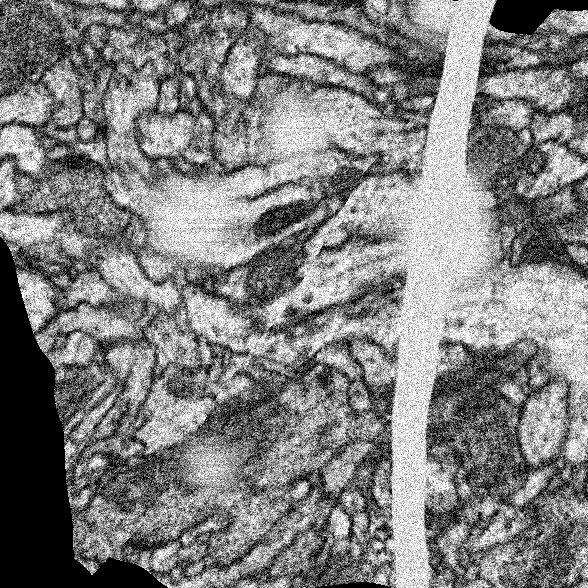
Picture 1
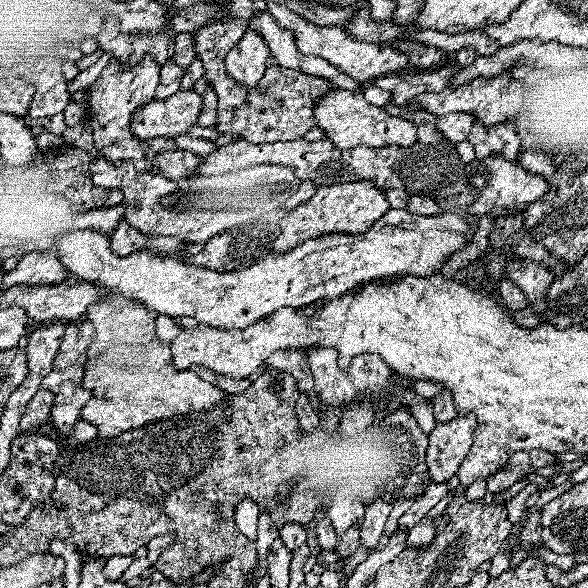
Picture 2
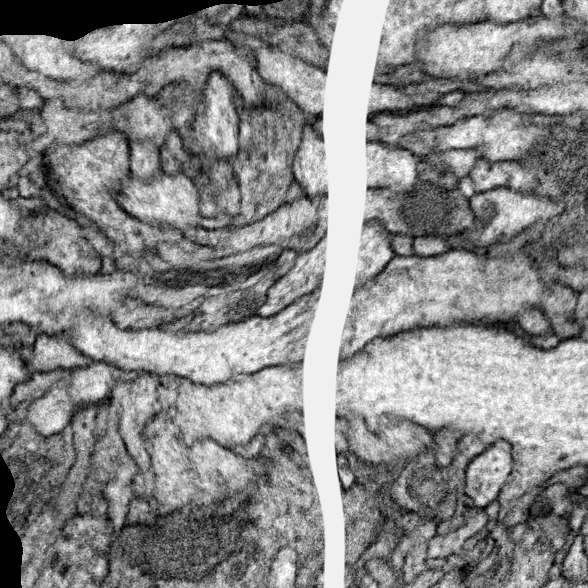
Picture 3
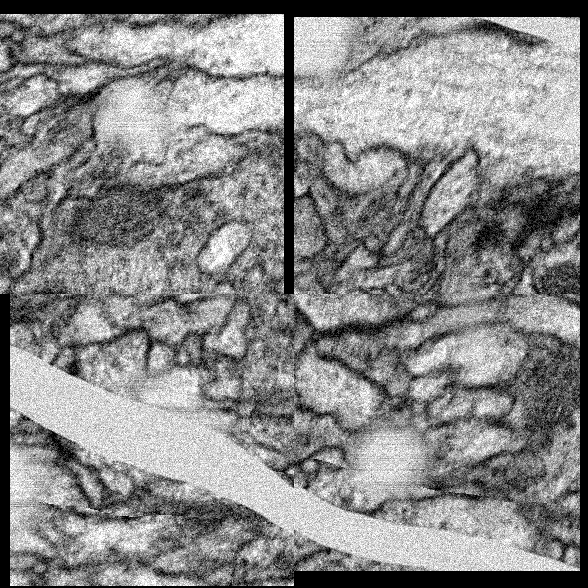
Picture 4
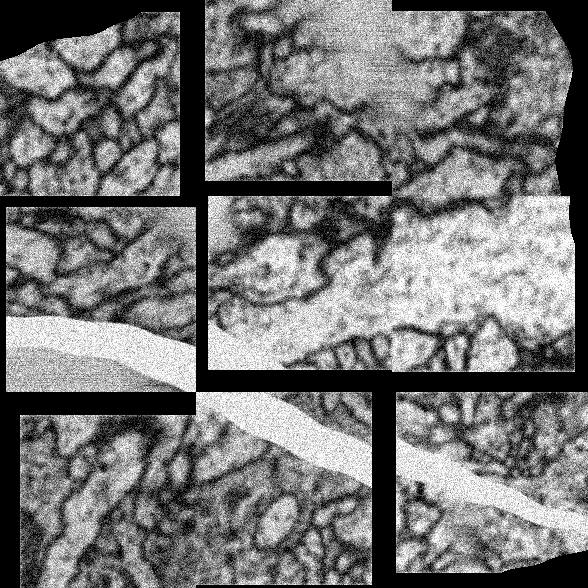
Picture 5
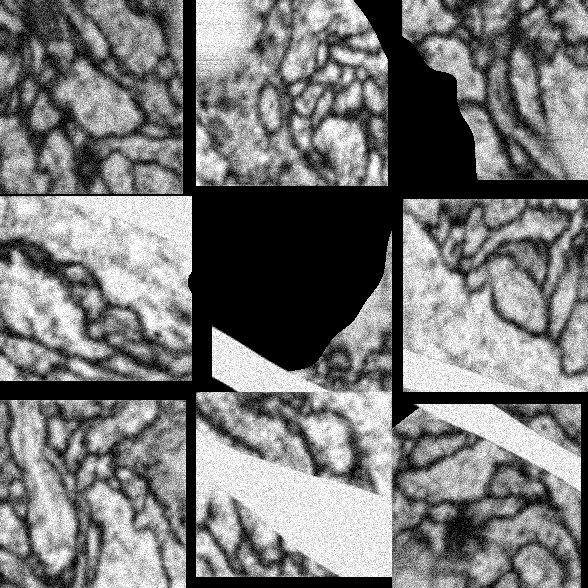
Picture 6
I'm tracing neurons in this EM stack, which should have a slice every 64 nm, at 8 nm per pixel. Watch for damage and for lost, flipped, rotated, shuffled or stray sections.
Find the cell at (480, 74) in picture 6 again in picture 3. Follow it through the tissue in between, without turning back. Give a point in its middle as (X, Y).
(121, 43)

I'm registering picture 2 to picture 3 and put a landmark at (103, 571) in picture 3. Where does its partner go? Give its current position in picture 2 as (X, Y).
(51, 490)

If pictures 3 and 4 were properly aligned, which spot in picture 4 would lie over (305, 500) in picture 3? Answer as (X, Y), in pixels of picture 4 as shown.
(265, 191)

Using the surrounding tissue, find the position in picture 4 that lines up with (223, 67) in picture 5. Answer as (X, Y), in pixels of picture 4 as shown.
(277, 351)

